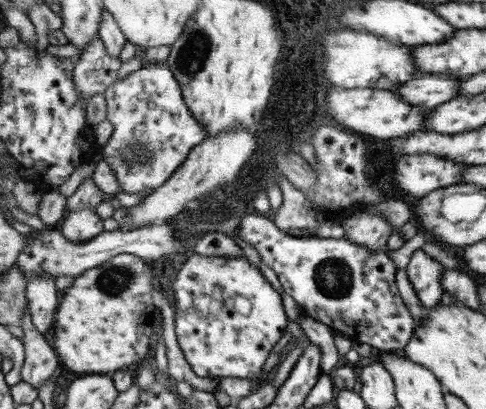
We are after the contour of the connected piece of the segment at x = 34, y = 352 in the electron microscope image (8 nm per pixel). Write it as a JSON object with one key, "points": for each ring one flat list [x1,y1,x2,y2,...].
{"points":[[26,301,24,315,22,330,26,357,21,374,24,382,40,389,52,377,52,373,58,369,60,359,58,359,59,355,51,344,50,336,44,335,36,329,28,301]]}

